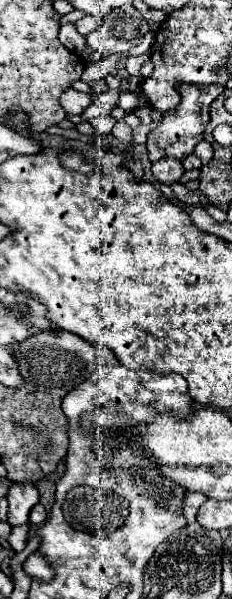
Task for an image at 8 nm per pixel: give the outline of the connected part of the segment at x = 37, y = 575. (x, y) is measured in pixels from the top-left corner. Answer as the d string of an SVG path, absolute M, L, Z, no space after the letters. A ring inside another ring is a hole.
M33 553L33 555L25 561L23 569L25 569L25 573L27 573L29 577L33 577L33 579L49 581L49 579L53 577L53 569L51 569L51 565L47 563L47 559L41 557L41 555L37 555L37 553Z

